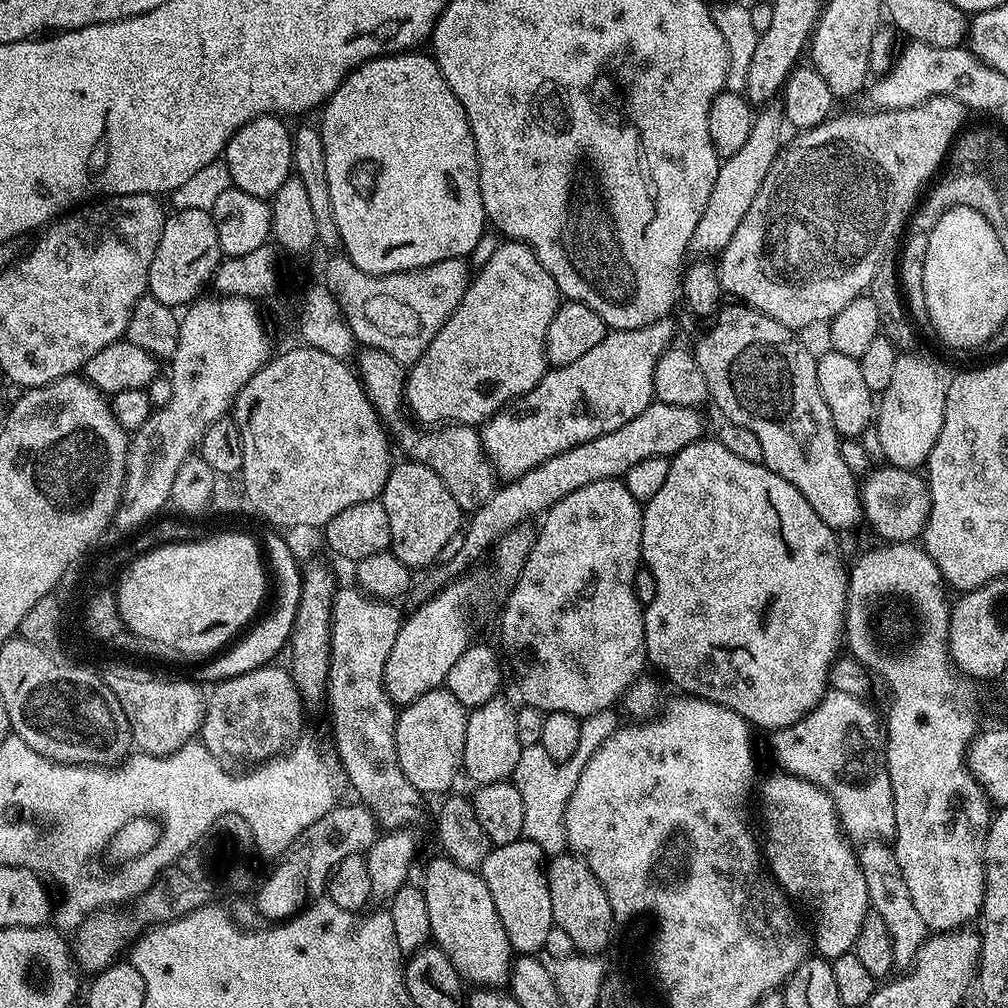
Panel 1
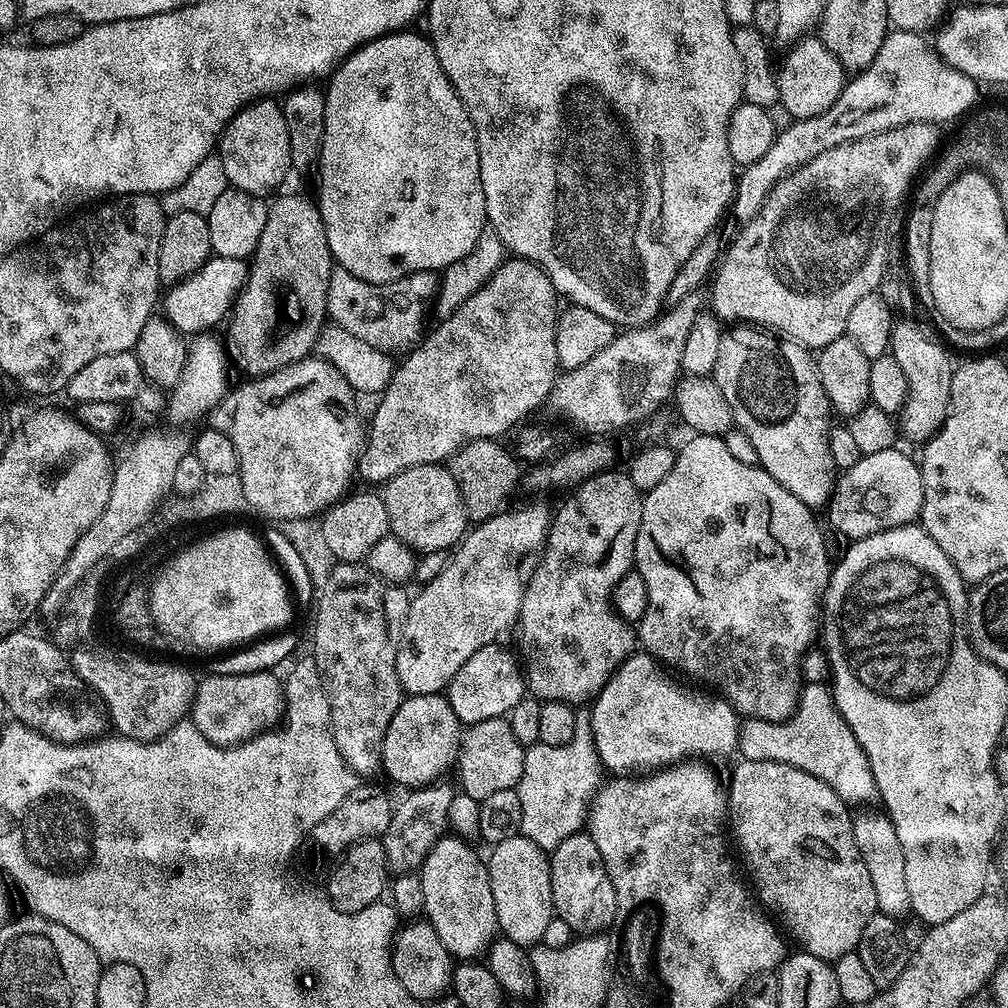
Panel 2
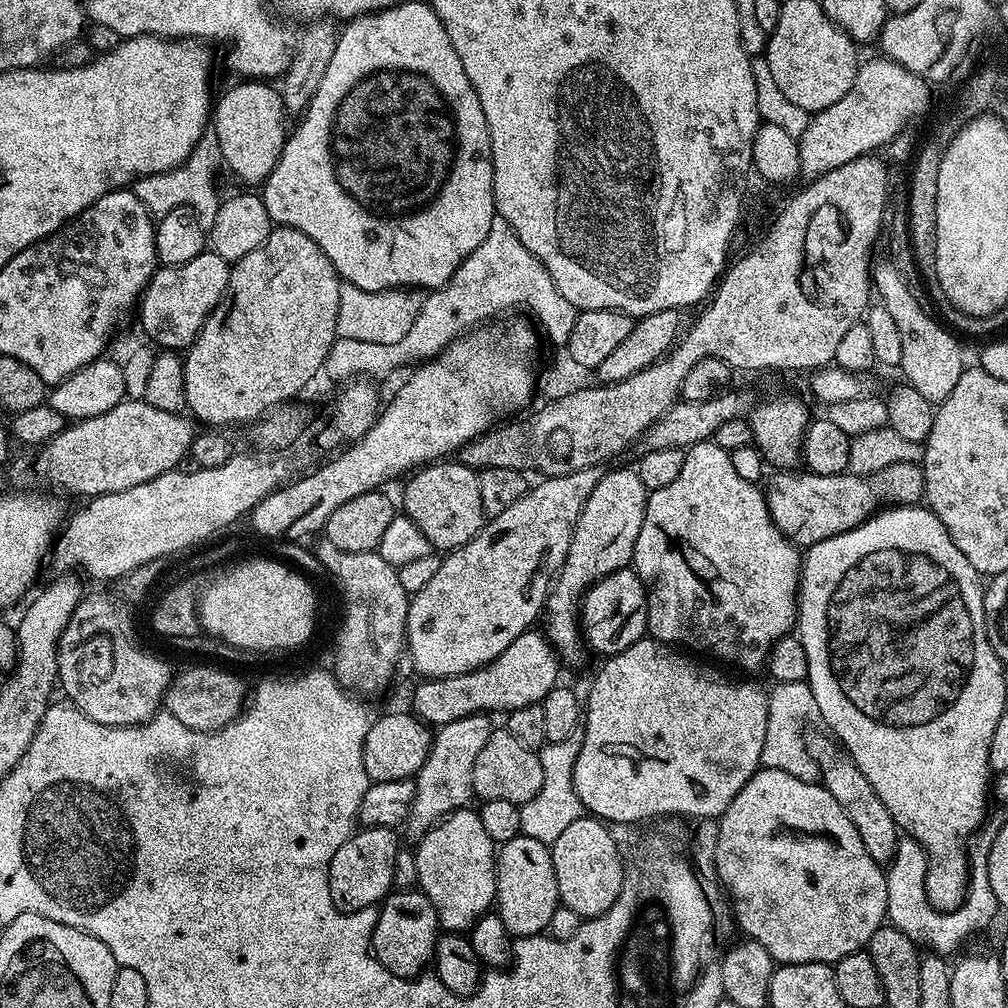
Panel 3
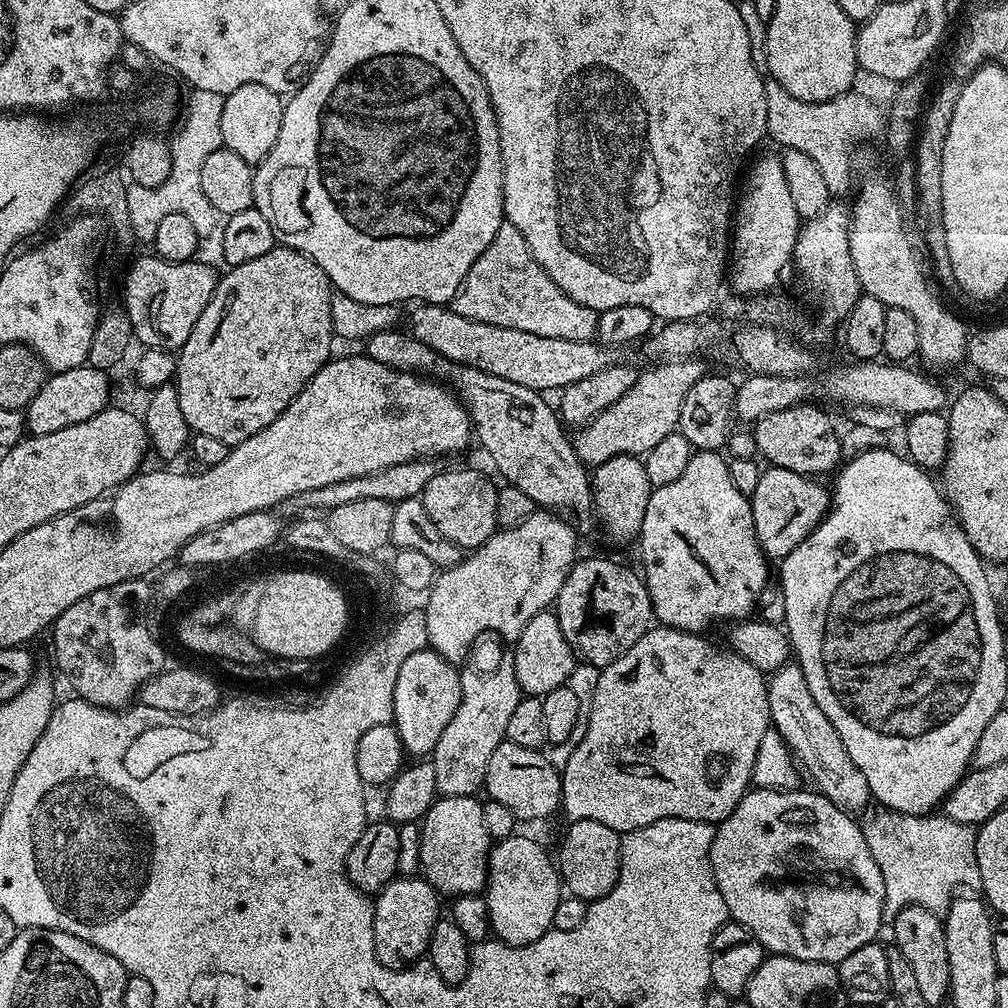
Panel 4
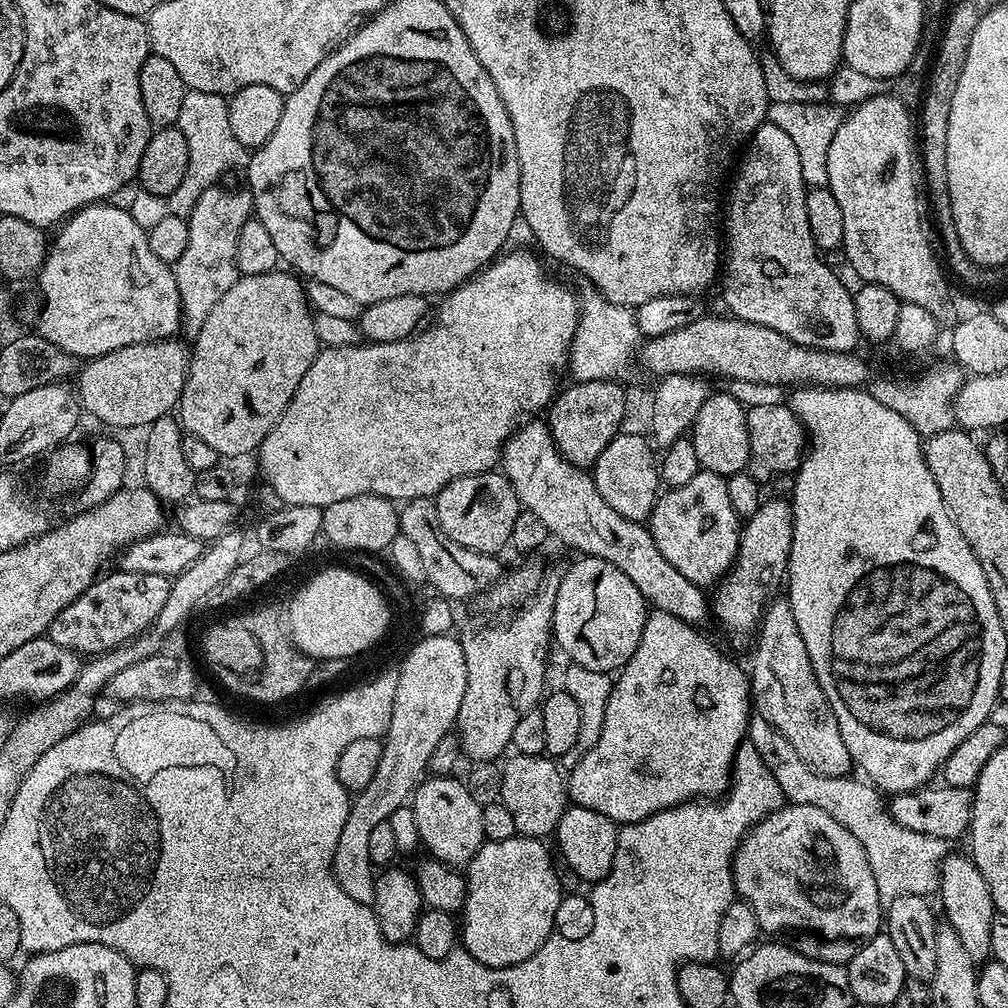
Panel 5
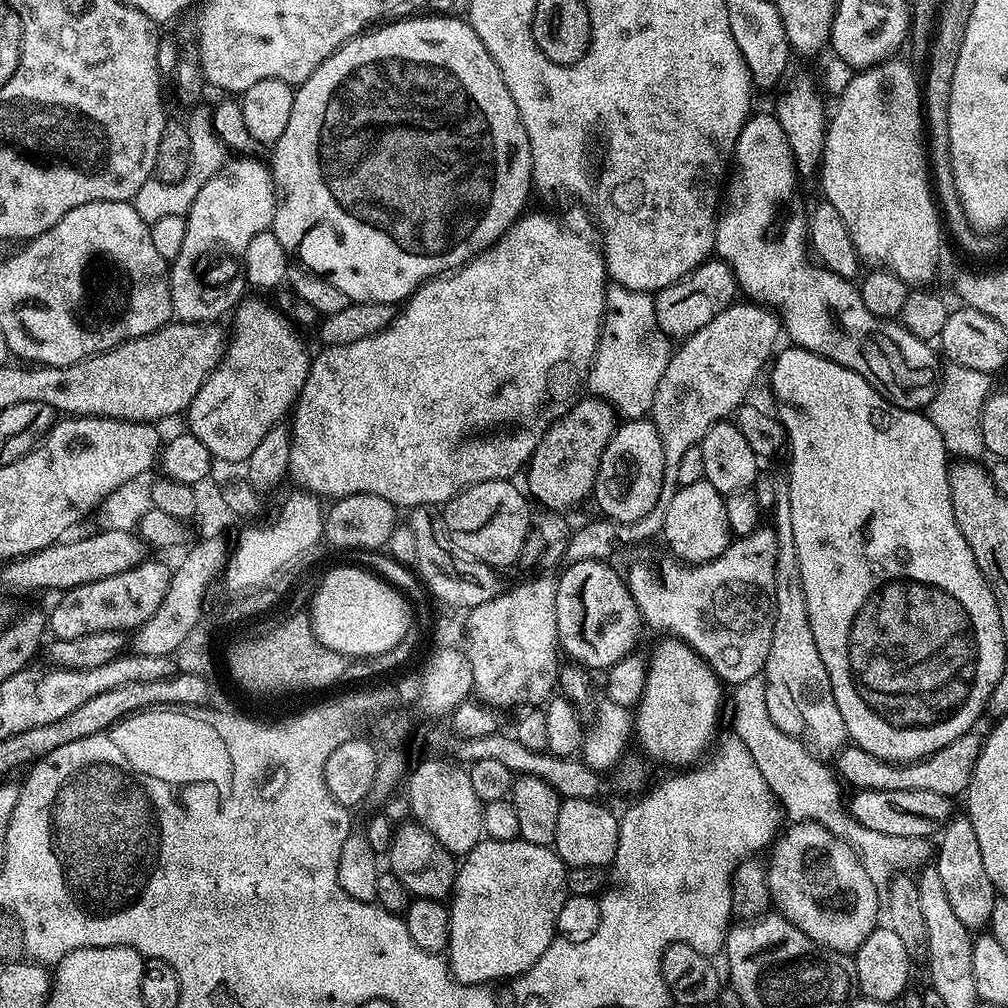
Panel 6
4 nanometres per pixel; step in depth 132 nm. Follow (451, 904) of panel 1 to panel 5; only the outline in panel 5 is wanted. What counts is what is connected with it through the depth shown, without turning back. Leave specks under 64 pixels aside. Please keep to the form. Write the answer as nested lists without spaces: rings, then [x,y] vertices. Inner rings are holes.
[[[455,775],[433,776],[420,781],[412,793],[410,806],[418,822],[418,834],[423,851],[431,859],[449,866],[466,866],[485,842],[482,830],[482,807],[474,802],[467,783]]]

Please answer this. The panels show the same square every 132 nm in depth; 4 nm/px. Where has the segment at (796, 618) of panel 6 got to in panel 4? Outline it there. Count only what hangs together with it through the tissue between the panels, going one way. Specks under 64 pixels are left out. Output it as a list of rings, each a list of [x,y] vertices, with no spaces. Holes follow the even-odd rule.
[[[799,663],[784,664],[777,672],[771,673],[767,681],[772,728],[787,742],[789,751],[792,752],[806,776],[808,771],[809,778],[816,783],[813,784],[815,791],[845,810],[871,805],[872,791],[862,775],[862,770],[854,766],[854,758],[846,754],[846,746],[842,746],[842,738],[838,738],[838,730],[834,730],[830,718],[826,718],[818,702],[814,702],[814,694],[810,694],[806,686],[806,678],[802,674]]]

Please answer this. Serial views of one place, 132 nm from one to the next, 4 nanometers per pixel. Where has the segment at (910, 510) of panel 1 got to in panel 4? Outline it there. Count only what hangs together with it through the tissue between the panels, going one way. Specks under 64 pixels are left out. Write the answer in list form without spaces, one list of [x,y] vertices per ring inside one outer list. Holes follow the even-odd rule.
[[[765,467],[750,497],[754,530],[760,549],[769,561],[779,562],[790,554],[822,523],[830,507],[830,492],[819,479],[794,474],[794,470]]]

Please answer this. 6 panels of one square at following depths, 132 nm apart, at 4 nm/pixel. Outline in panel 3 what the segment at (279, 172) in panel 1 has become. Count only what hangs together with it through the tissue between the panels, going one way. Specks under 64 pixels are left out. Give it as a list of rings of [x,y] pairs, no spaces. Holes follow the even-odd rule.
[[[236,82],[229,92],[219,93],[218,99],[214,104],[214,129],[218,138],[218,146],[221,147],[221,158],[223,167],[229,168],[238,179],[241,185],[252,186],[248,184],[263,185],[264,179],[272,173],[274,166],[278,162],[278,158],[284,149],[284,141],[286,139],[286,128],[284,132],[284,119],[286,113],[284,111],[284,103],[280,97],[279,91],[275,87],[272,88],[268,82]]]

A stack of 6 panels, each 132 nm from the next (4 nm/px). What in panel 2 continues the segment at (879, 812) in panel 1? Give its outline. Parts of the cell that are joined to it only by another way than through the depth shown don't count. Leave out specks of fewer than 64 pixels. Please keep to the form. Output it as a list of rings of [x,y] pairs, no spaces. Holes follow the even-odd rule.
[[[827,683],[804,684],[796,710],[787,720],[745,719],[740,727],[738,750],[745,760],[773,760],[806,770],[806,774],[814,774],[814,778],[826,782],[849,805],[864,806],[877,799],[870,762],[837,711]]]

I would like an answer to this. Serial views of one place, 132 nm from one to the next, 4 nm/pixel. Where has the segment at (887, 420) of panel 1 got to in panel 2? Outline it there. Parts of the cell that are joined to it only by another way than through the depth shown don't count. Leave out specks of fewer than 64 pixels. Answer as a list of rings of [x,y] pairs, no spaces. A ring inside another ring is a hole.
[[[900,318],[892,325],[890,354],[898,366],[902,366],[908,383],[908,398],[904,403],[904,411],[898,417],[898,424],[903,435],[905,432],[912,440],[927,442],[948,417],[954,360],[948,357],[947,350],[938,341],[931,340],[918,325],[908,320],[911,319]]]

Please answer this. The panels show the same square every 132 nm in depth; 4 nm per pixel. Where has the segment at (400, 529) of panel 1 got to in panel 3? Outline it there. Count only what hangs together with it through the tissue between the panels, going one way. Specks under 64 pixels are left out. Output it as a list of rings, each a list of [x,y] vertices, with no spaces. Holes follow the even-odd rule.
[[[432,462],[419,470],[413,471],[407,477],[407,480],[409,479],[408,485],[404,488],[404,508],[402,504],[403,515],[409,516],[418,526],[418,530],[422,530],[422,534],[426,534],[426,538],[430,538],[432,547],[436,550],[441,550],[440,548],[444,548],[443,550],[461,548],[463,544],[473,540],[486,523],[477,469],[468,468],[459,462],[444,463],[448,462]]]

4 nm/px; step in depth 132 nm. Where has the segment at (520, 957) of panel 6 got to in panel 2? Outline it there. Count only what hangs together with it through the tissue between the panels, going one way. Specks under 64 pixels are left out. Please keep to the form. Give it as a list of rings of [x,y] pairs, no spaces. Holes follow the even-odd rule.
[[[521,835],[498,842],[489,852],[492,853],[487,853],[486,863],[490,874],[490,894],[494,894],[496,927],[503,939],[531,949],[540,944],[542,934],[554,915],[549,853]]]

